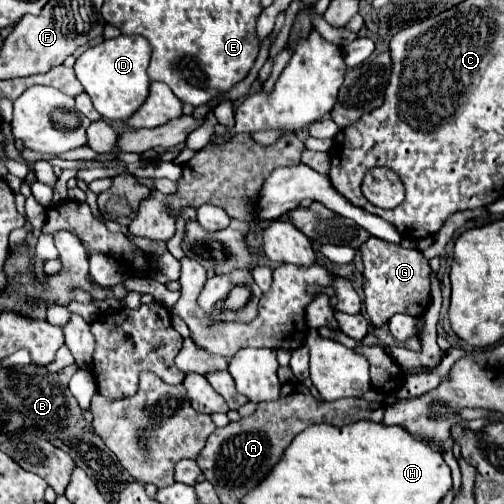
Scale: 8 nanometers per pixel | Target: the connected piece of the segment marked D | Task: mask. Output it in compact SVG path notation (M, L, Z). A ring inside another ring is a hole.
M119 35L115 39L107 39L95 47L89 47L75 63L77 79L83 89L91 97L93 107L107 121L127 121L147 99L149 95L149 55L151 45L145 37Z

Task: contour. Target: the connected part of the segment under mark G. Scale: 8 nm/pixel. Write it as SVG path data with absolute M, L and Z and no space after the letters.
M371 237L361 249L363 257L363 291L365 291L365 309L367 317L373 325L383 325L389 321L395 313L407 313L407 315L423 315L429 305L429 261L427 257L417 249L405 249L403 245L387 243L377 237Z

